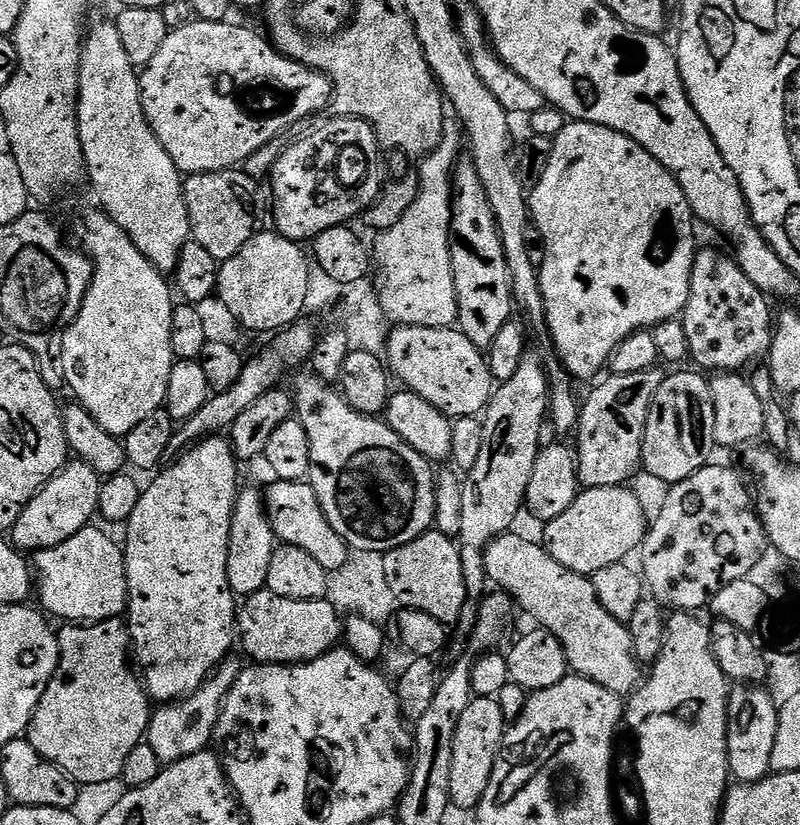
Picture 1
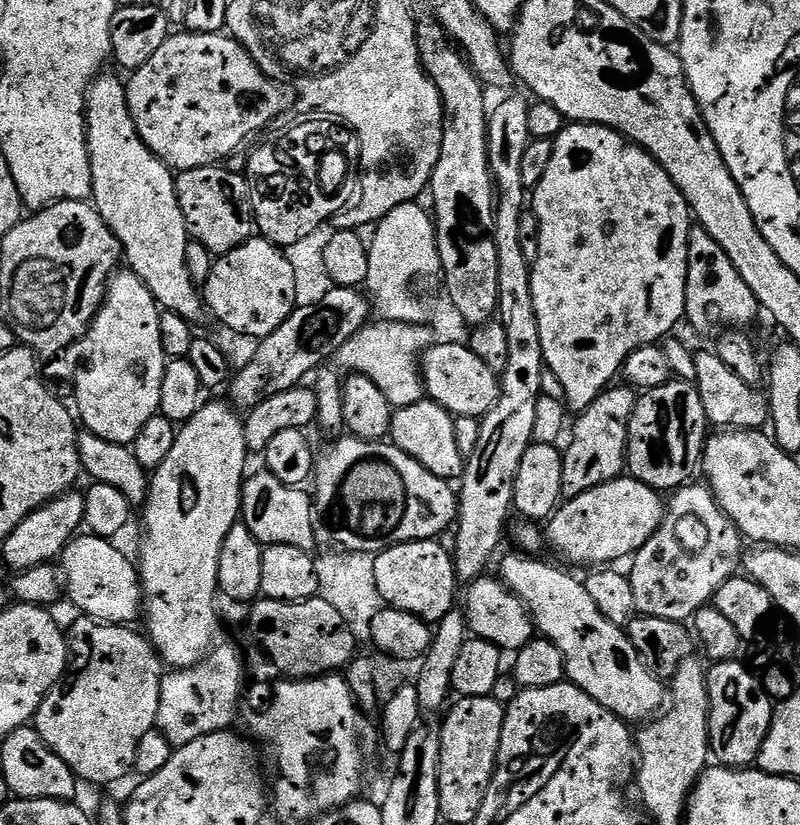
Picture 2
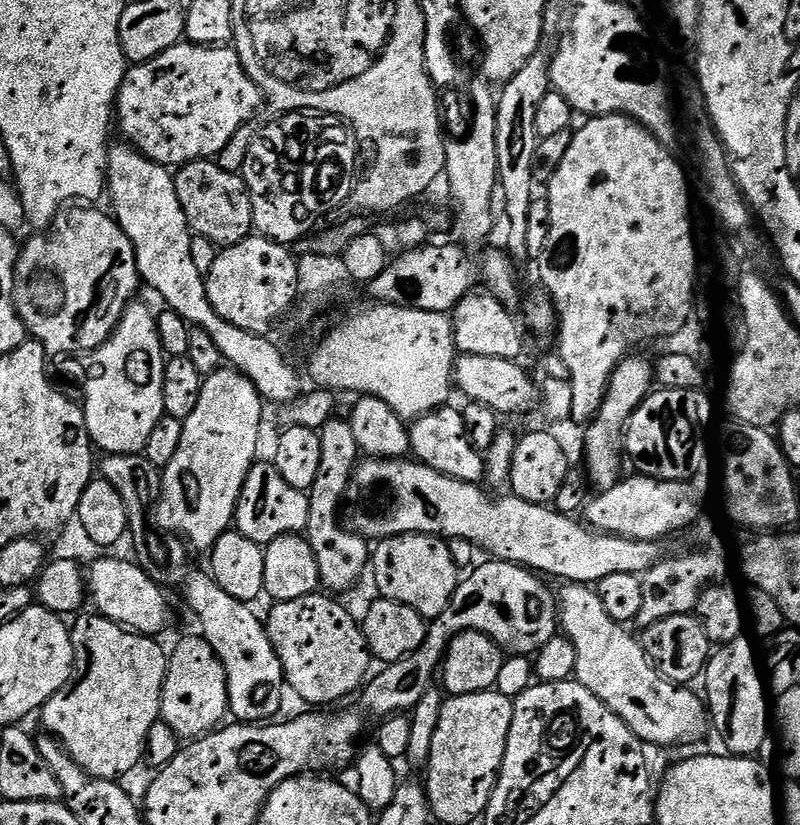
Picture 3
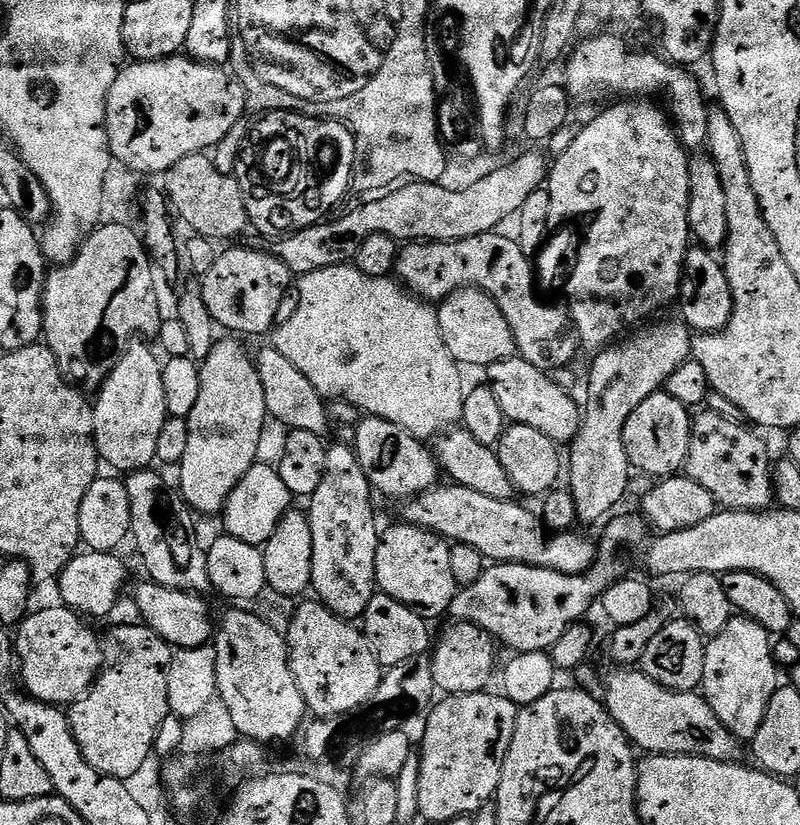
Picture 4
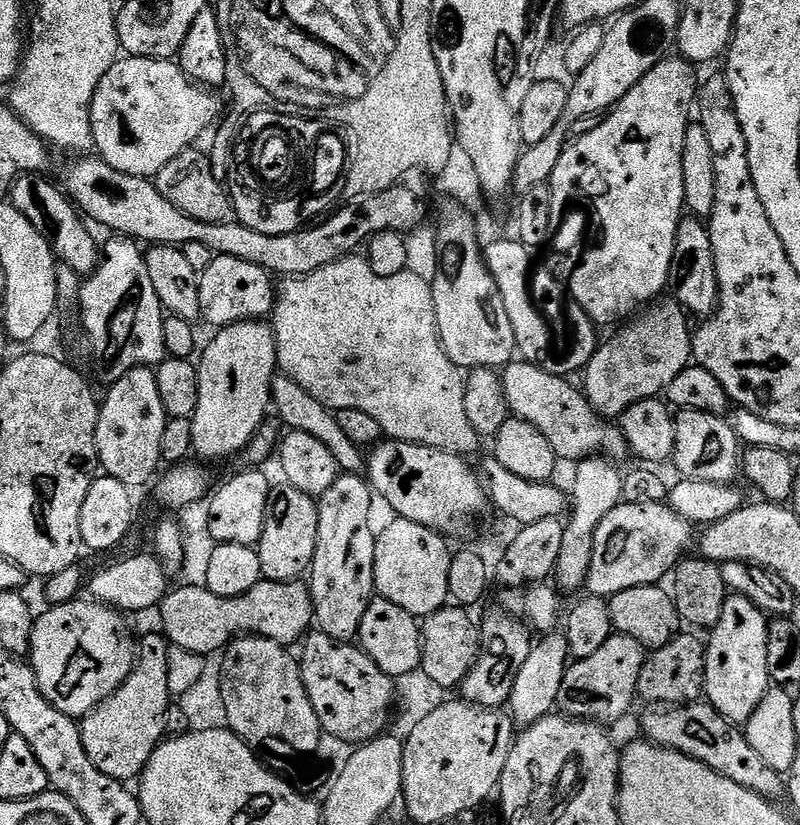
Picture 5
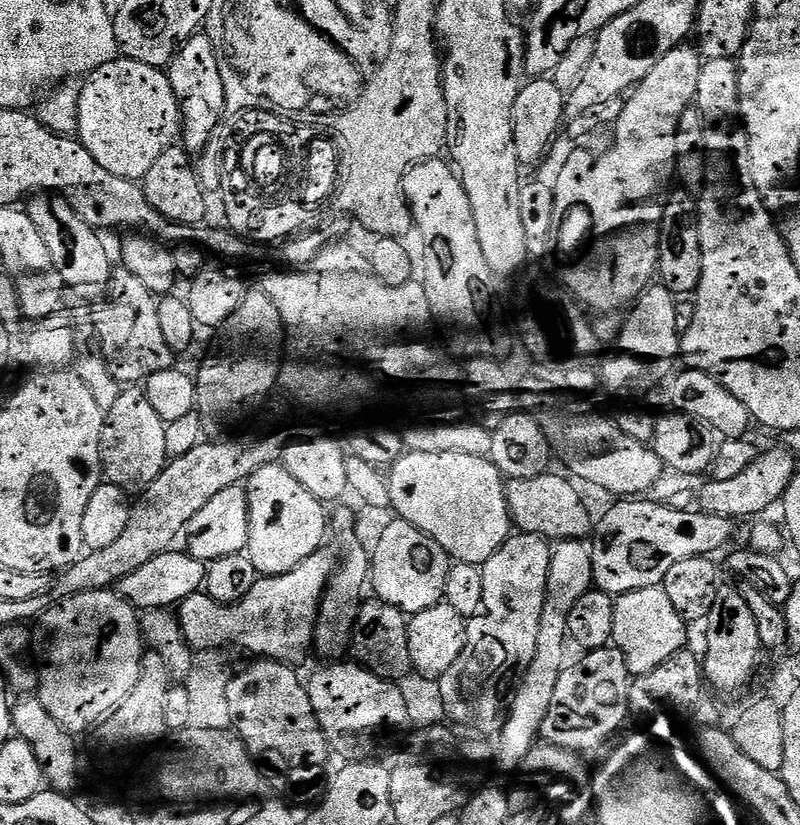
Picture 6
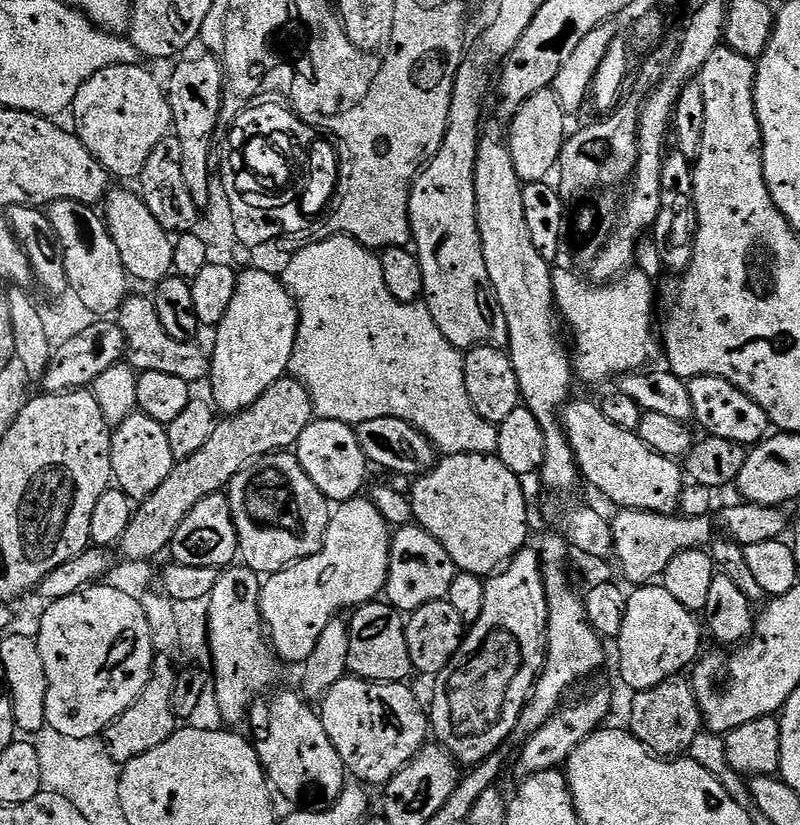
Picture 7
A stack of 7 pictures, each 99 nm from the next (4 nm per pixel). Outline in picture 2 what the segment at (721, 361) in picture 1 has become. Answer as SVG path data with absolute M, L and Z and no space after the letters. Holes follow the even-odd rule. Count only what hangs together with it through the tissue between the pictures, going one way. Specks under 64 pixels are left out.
M692 230L688 234L688 269L686 270L686 306L684 307L684 315L687 323L692 323L692 328L696 332L712 332L711 334L720 334L725 330L744 330L756 320L756 315L761 315L762 309L759 302L756 301L754 290L750 290L750 286L746 286L742 274L738 274L738 270L734 270L734 262L730 262L730 258L726 254L726 250L722 250L722 246L718 246L718 242L714 242L714 238L710 238L710 234L706 234L702 230Z

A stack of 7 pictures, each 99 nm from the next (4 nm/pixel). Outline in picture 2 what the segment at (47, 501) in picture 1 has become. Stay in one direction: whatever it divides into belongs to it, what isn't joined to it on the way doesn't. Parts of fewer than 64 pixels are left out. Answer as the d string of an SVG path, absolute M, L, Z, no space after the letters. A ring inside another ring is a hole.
M79 491L65 492L59 500L51 500L34 510L2 542L4 564L12 574L37 568L39 564L55 561L72 543L84 524L84 496ZM79 493L79 494L78 494ZM80 528L80 529L79 529Z

